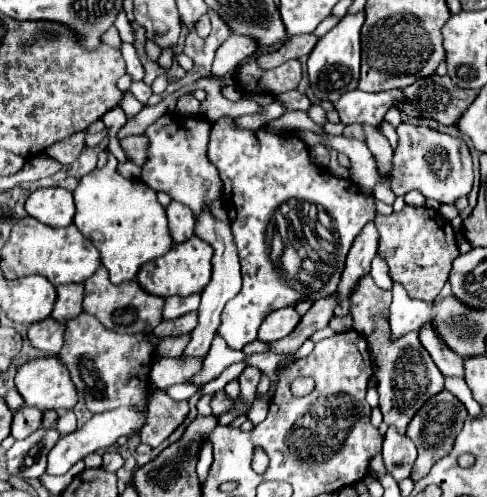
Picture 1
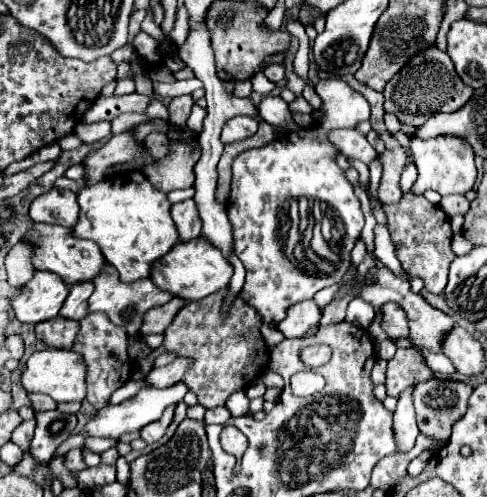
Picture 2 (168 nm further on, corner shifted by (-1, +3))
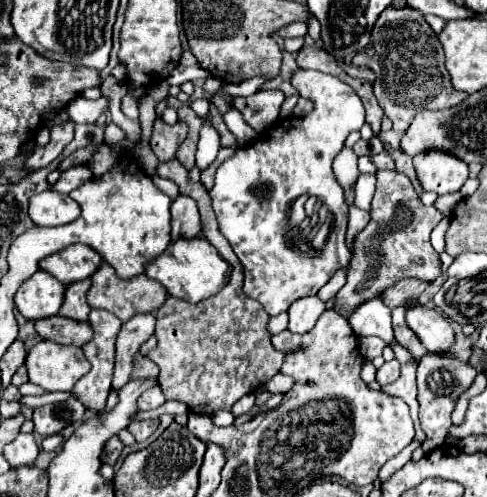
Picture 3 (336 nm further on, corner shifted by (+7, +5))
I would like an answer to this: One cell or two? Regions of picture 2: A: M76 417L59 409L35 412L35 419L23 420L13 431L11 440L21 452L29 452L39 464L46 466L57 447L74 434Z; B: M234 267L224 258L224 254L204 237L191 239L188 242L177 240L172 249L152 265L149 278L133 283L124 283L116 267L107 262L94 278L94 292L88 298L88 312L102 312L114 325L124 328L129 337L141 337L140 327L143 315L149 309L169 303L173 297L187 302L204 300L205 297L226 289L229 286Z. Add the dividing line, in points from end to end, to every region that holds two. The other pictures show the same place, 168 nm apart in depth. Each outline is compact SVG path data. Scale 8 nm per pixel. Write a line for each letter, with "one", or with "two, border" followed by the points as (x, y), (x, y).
A: two, border (35, 419), (36, 423), (28, 448), (29, 451)
B: two, border (149, 277), (159, 288), (173, 296)

